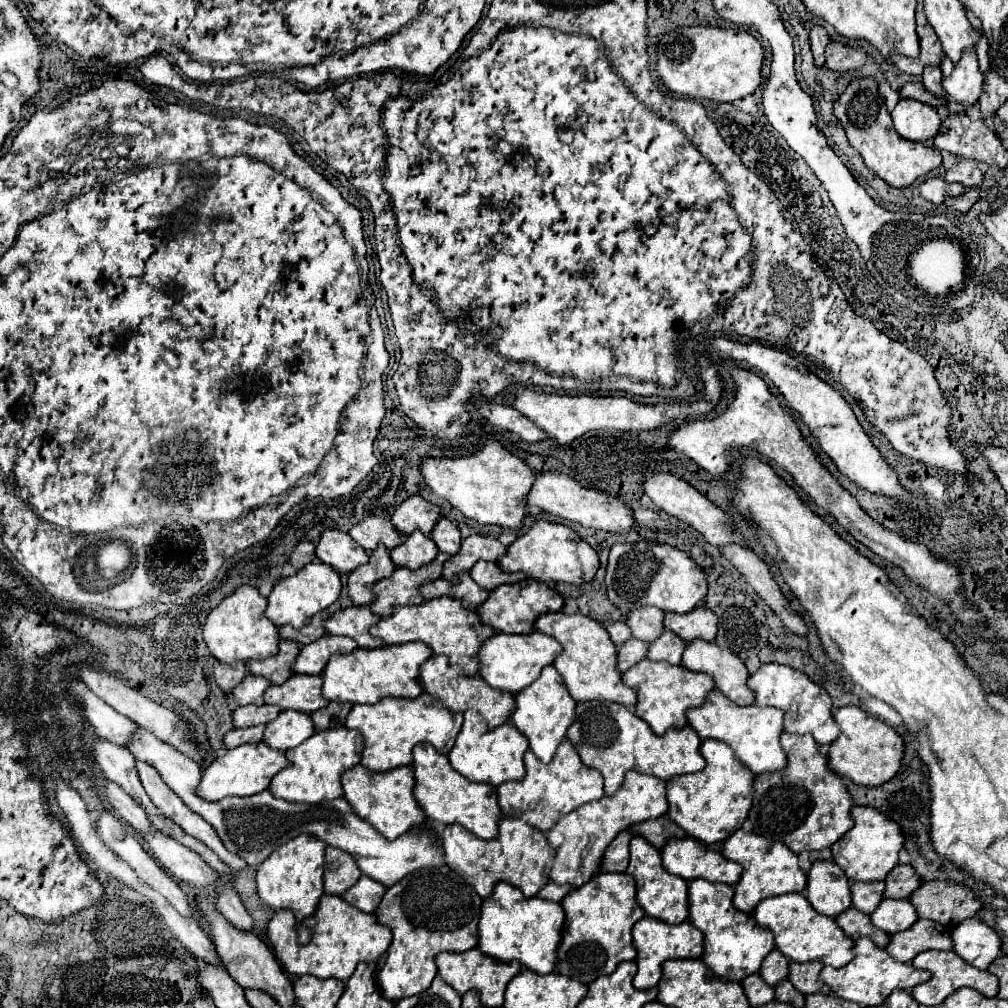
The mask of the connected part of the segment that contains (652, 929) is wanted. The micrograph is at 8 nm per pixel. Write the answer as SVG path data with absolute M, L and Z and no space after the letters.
M654 917L640 919L632 929L634 947L638 951L638 957L636 957L638 973L634 977L634 987L636 989L656 987L662 977L662 963L668 959L700 959L704 953L704 937L702 935L704 933L700 933L700 929L696 929L694 925L686 925L686 923L670 925L660 919L654 919Z

